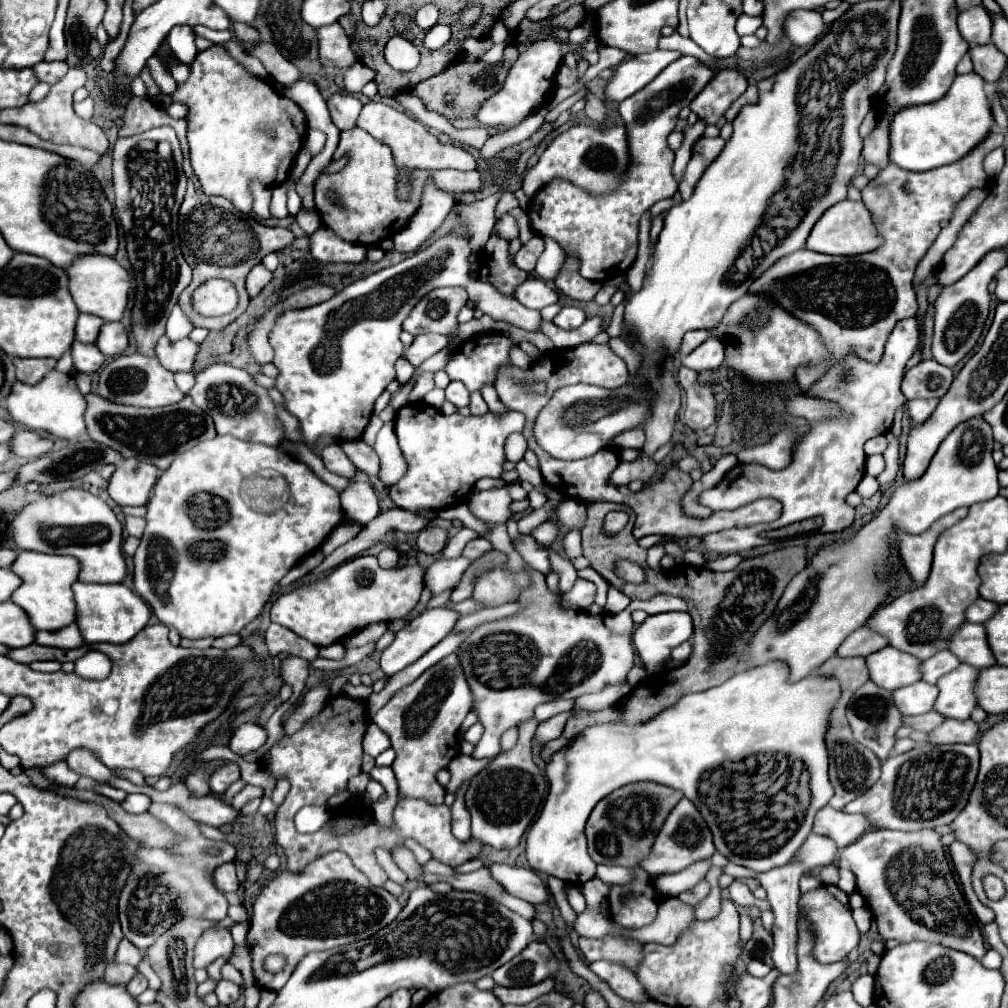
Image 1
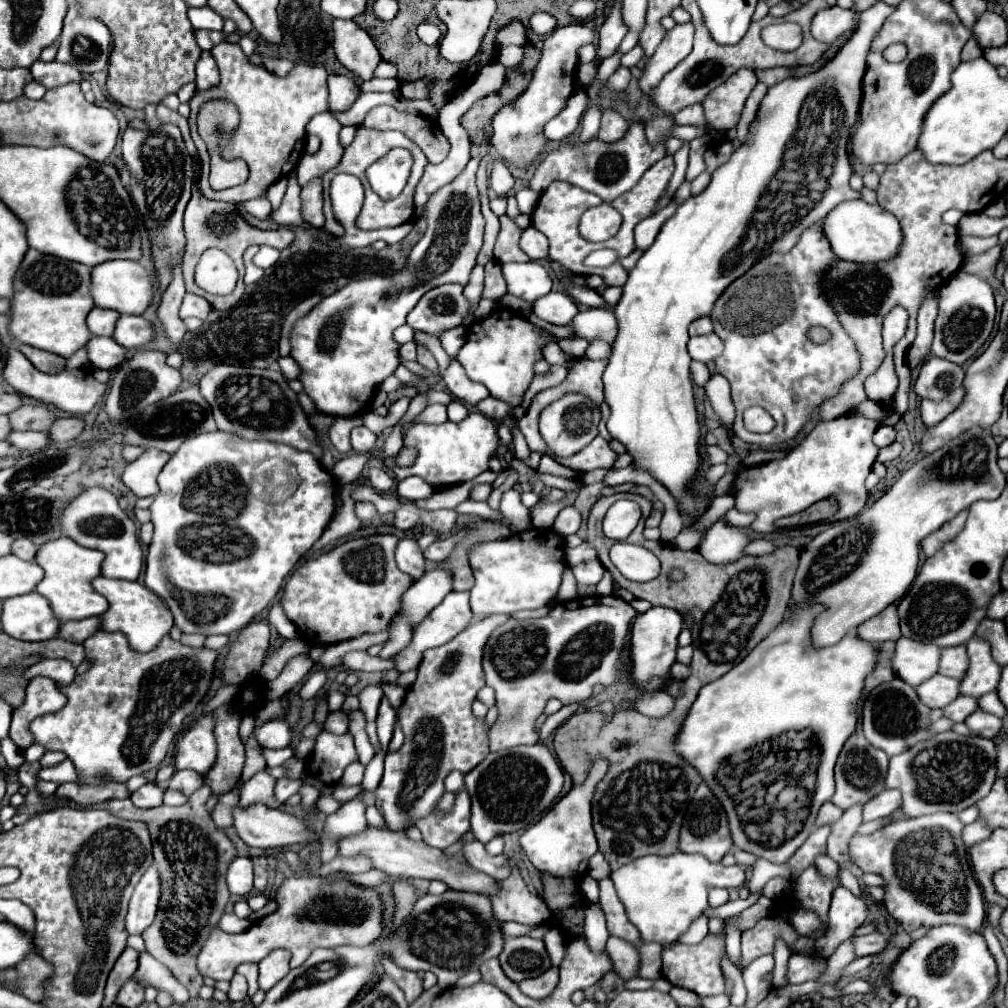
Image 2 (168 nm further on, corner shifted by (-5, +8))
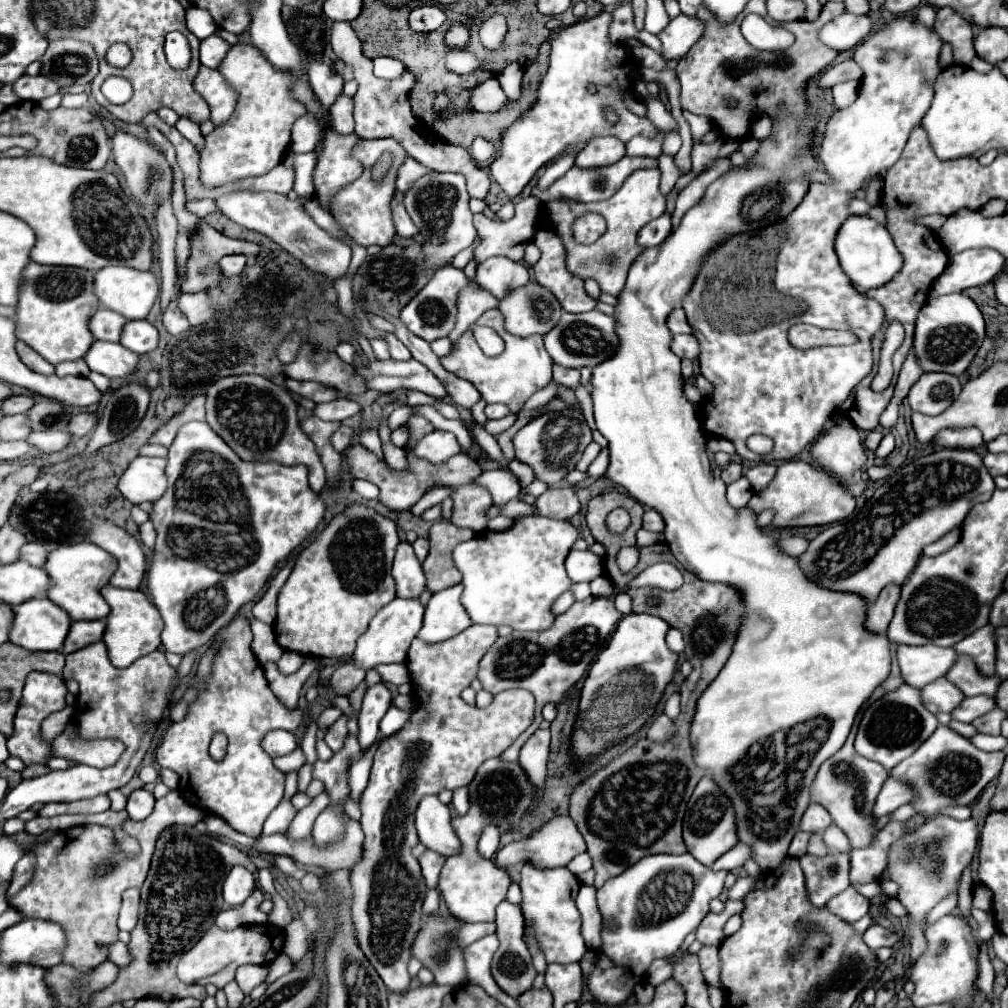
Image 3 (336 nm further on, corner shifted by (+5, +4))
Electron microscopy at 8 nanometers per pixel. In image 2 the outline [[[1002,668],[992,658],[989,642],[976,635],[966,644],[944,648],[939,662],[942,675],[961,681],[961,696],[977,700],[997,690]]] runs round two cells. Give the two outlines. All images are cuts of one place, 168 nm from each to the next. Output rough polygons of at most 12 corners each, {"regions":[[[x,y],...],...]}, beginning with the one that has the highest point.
{"regions":[[[974,635],[965,647],[969,668],[961,696],[979,700],[997,690],[1003,667]],[[965,644],[944,648],[939,672],[962,682],[969,668]]]}

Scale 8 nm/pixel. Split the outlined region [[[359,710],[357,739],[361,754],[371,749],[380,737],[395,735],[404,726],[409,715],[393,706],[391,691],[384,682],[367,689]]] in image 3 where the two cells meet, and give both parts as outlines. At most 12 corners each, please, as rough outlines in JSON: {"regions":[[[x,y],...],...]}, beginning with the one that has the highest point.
{"regions":[[[384,682],[367,689],[359,710],[361,754],[380,740],[380,721],[393,706]],[[391,706],[380,721],[380,737],[395,735],[409,715]]]}

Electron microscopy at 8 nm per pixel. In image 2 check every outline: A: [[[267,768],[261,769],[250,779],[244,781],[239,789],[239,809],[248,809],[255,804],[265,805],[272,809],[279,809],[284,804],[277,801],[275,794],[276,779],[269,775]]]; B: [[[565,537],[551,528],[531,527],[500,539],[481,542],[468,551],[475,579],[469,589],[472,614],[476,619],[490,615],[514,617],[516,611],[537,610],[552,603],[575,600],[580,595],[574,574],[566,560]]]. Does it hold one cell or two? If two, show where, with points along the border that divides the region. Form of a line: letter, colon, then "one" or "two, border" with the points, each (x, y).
A: one
B: two, border (569, 569), (562, 574), (553, 600), (554, 602)

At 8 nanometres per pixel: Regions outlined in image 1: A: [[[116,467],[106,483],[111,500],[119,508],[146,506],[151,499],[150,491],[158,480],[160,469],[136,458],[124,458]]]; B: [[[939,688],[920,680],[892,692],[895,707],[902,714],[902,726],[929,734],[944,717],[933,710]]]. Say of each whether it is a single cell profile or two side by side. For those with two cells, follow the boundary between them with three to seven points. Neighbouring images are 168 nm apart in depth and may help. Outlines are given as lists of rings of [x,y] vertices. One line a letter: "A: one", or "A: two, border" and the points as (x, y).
A: one
B: two, border (932, 710), (920, 714), (902, 716)

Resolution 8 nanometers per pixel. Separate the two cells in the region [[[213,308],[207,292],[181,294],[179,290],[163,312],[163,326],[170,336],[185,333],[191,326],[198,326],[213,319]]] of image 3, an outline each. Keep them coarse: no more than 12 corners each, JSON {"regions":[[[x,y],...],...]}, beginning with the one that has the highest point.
{"regions":[[[179,290],[163,312],[163,326],[170,336],[191,327],[185,314],[177,309]],[[207,292],[181,294],[177,309],[191,326],[213,319]]]}

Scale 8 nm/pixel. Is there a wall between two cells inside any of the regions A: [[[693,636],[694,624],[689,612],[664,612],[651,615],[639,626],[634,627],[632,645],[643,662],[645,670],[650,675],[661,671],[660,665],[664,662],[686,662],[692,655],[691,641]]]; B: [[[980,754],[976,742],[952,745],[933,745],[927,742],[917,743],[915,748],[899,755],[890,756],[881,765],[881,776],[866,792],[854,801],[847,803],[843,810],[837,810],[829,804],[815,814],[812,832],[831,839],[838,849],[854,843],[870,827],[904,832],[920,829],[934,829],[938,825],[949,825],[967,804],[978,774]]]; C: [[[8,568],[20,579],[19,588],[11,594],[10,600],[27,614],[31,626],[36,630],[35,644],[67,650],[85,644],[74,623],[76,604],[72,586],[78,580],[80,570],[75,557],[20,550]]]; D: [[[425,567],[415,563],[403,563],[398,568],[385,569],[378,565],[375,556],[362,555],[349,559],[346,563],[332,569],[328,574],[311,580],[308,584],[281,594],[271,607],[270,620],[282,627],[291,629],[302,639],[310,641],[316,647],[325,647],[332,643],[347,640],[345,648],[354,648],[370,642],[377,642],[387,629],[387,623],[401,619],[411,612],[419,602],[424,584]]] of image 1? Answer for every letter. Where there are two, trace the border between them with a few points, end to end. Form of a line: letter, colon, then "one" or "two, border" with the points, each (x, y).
A: two, border (690, 642), (681, 642), (670, 653), (670, 660)
B: two, border (841, 810), (847, 813), (861, 814), (870, 826)
C: two, border (73, 623), (71, 622), (57, 630), (36, 630)
D: two, border (387, 622), (385, 620), (371, 622), (346, 639)

